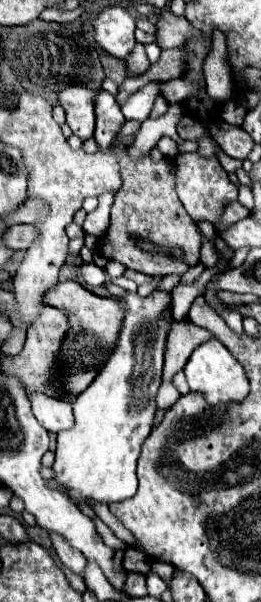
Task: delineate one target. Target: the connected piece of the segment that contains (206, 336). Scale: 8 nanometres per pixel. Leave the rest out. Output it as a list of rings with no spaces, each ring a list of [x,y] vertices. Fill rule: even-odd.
[[[189,318],[185,320],[173,320],[171,330],[167,334],[167,342],[165,342],[165,366],[163,366],[163,380],[169,382],[173,378],[175,372],[183,370],[185,362],[189,360],[191,352],[211,340],[213,334],[205,328],[195,326],[193,322],[189,322]]]

